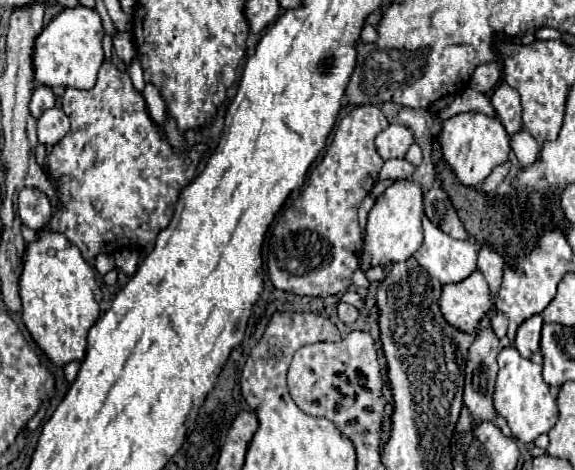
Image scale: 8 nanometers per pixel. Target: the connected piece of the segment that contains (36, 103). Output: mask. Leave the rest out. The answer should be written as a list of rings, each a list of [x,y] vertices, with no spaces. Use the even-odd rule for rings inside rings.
[[[39,85],[35,91],[33,91],[33,97],[31,97],[31,103],[29,103],[29,113],[31,117],[39,117],[43,111],[51,109],[55,105],[55,95],[49,87],[45,85]]]

